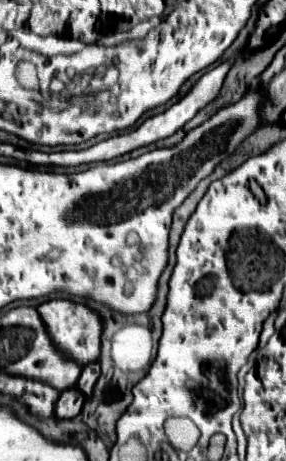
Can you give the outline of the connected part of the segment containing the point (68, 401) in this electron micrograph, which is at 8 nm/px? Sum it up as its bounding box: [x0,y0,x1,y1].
[55,387,85,419]

